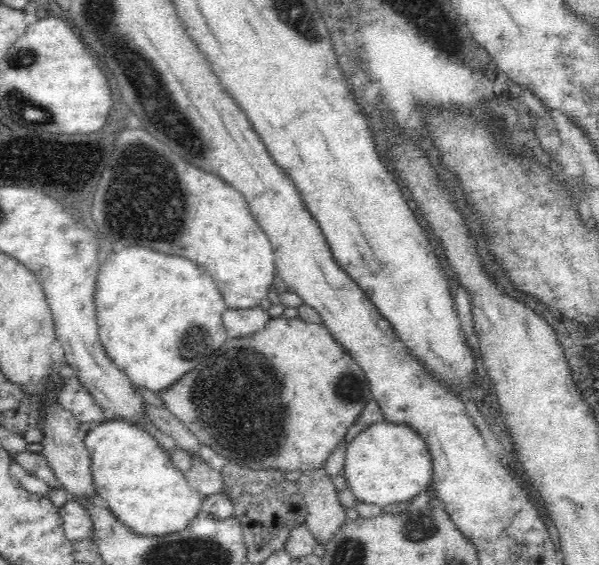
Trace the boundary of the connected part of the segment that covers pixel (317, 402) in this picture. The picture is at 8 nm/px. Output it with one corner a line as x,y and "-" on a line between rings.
299,316
270,318
267,325
249,337
229,338
215,351
203,371
197,375
189,371
173,388
162,393
166,407
194,433
201,443
210,446
224,459
250,467
278,467
290,470
313,469
324,465
341,440
349,425
355,421
371,399
370,385
365,370
328,328

